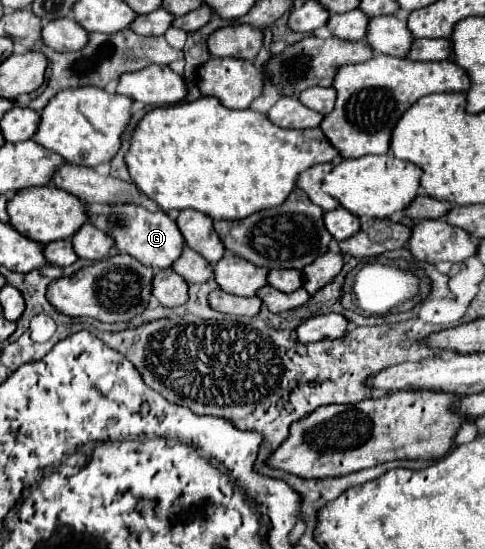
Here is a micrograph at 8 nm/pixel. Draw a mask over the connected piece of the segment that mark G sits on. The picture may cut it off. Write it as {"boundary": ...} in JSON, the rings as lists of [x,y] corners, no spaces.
{"boundary":[[[117,204],[117,206],[103,206],[101,214],[97,216],[91,216],[89,210],[87,214],[91,224],[95,224],[99,230],[115,238],[115,248],[119,252],[131,254],[133,258],[137,258],[145,266],[151,266],[153,270],[171,268],[175,258],[179,258],[179,254],[183,254],[185,250],[185,242],[175,220],[171,220],[165,212],[149,212],[143,206],[135,204]]]}

